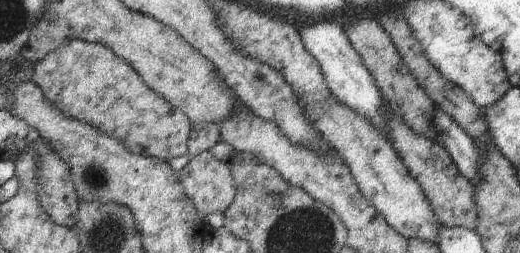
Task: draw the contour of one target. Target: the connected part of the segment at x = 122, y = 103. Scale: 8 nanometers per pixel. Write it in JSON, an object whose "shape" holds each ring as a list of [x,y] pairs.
{"shape":[[[72,39],[67,43],[55,48],[49,52],[42,60],[34,64],[33,83],[40,87],[43,95],[67,117],[78,119],[80,122],[93,126],[96,130],[102,131],[105,135],[115,138],[122,143],[130,152],[134,154],[143,154],[149,157],[159,157],[163,161],[179,157],[187,153],[187,145],[189,142],[189,134],[192,130],[189,118],[173,104],[170,104],[165,98],[162,98],[157,92],[154,92],[142,79],[141,76],[130,66],[123,58],[120,58],[114,51],[106,45],[100,43],[89,43],[80,39]]]}

